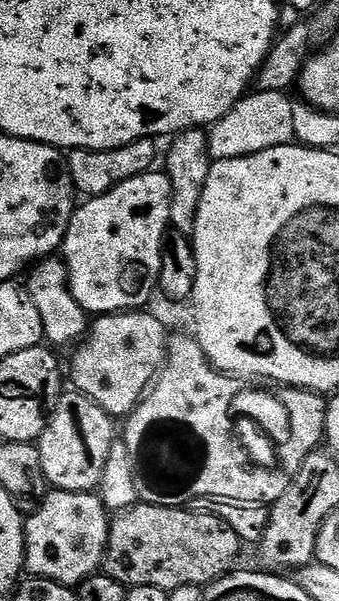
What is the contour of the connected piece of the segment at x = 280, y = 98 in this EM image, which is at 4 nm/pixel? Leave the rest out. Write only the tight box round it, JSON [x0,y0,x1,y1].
[207,91,294,161]

